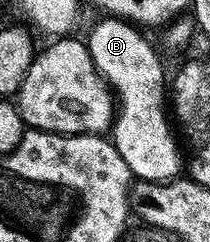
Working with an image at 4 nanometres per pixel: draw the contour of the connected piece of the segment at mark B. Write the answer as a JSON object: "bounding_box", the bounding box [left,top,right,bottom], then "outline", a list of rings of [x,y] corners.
{"bounding_box":[85,17,182,182],"outline":[[[118,17],[100,19],[86,37],[85,46],[115,97],[117,110],[110,128],[111,141],[135,179],[160,182],[175,179],[181,173],[182,152],[176,148],[178,142],[168,115],[164,66],[141,29]]]}

